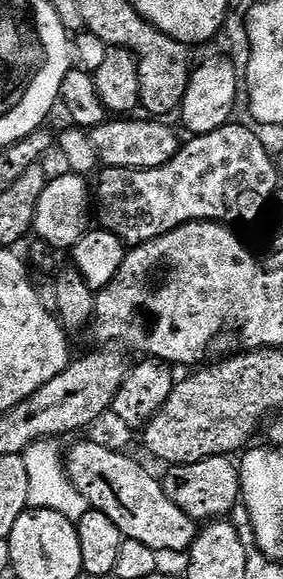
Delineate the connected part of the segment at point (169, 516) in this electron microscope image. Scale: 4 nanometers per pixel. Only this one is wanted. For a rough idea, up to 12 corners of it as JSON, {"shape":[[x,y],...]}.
{"shape":[[79,443],[75,488],[124,539],[190,552],[200,524],[137,460]]}

